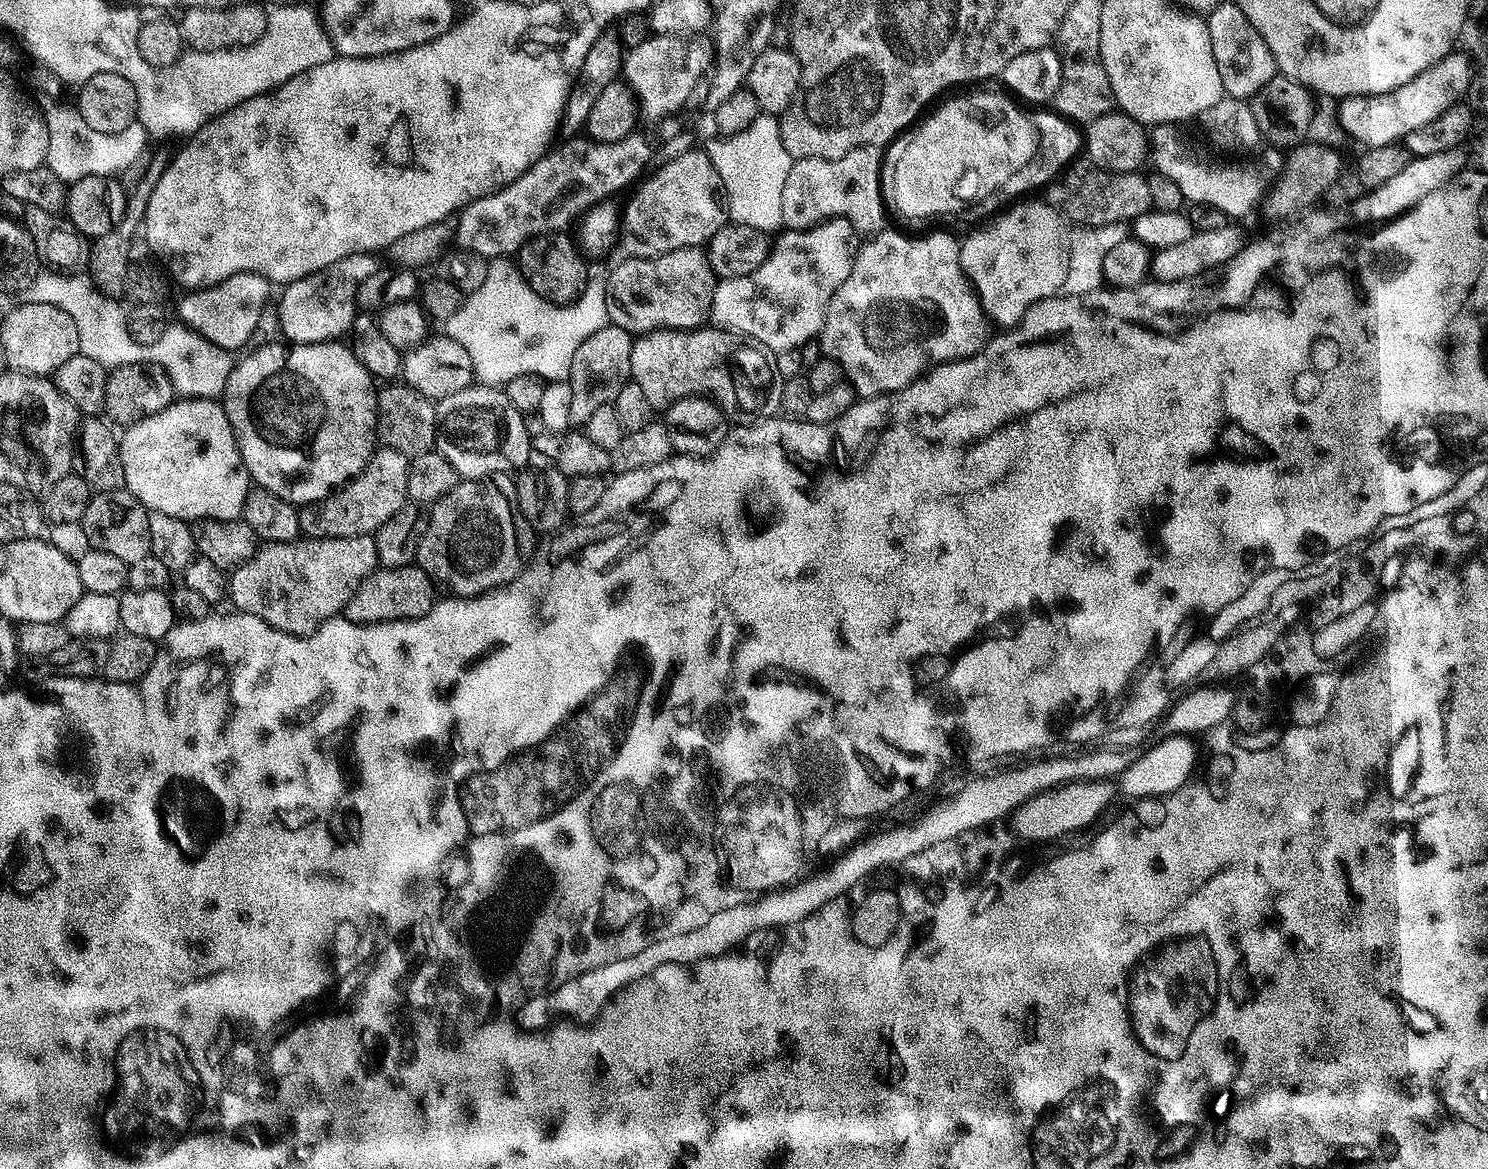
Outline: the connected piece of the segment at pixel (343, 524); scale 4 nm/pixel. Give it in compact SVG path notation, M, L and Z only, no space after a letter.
M381 447L372 453L372 461L360 475L348 481L322 500L299 509L300 526L305 537L354 538L372 536L394 514L398 514L409 503L410 457L393 448Z

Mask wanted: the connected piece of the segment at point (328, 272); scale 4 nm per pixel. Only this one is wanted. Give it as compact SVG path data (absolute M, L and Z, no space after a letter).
M355 252L306 278L283 285L280 296L280 332L289 345L326 344L339 341L351 333L358 315L357 304L361 288L371 276L381 270L371 252Z

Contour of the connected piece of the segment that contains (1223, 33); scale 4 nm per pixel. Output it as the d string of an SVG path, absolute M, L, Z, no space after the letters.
M1222 2L1206 16L1208 29L1210 30L1210 47L1214 49L1214 62L1218 62L1218 74L1222 74L1222 86L1225 93L1239 100L1248 100L1270 78L1278 75L1278 69L1274 62L1274 54L1270 46L1258 34L1254 26L1242 14L1242 10L1235 2Z

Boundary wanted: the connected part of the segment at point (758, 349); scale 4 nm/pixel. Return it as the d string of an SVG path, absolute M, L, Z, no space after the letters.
M701 326L691 330L663 328L661 332L637 335L630 350L631 383L642 386L646 402L653 410L667 410L674 402L687 396L702 396L715 400L729 417L772 418L780 412L784 377L778 372L777 353L771 352L762 342L724 332L715 326Z

